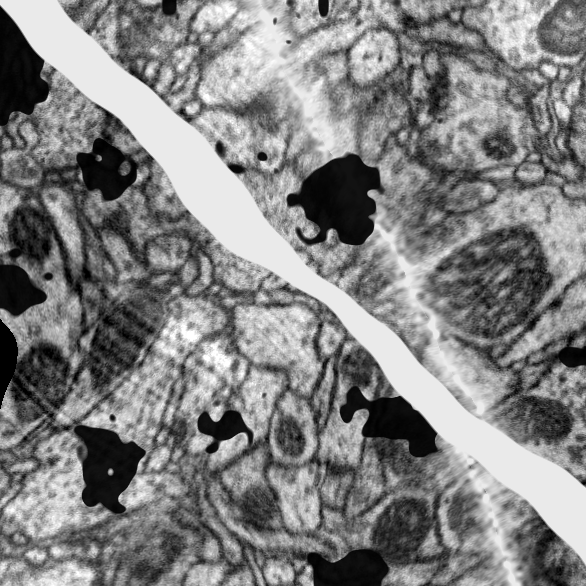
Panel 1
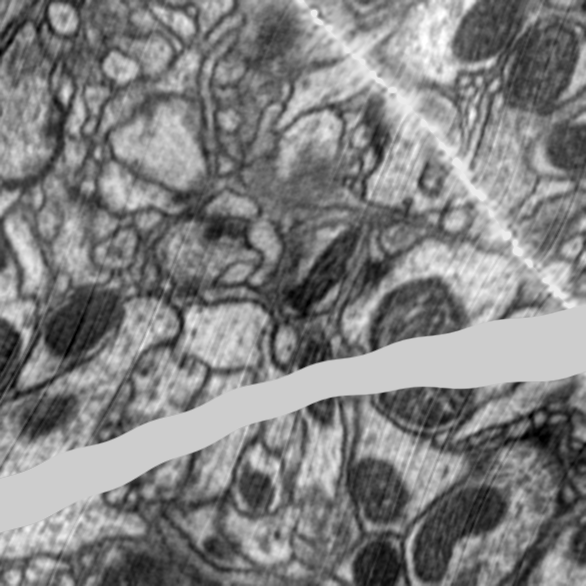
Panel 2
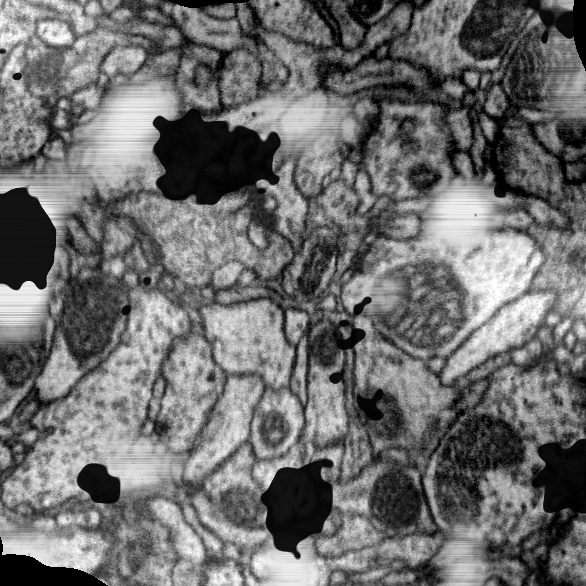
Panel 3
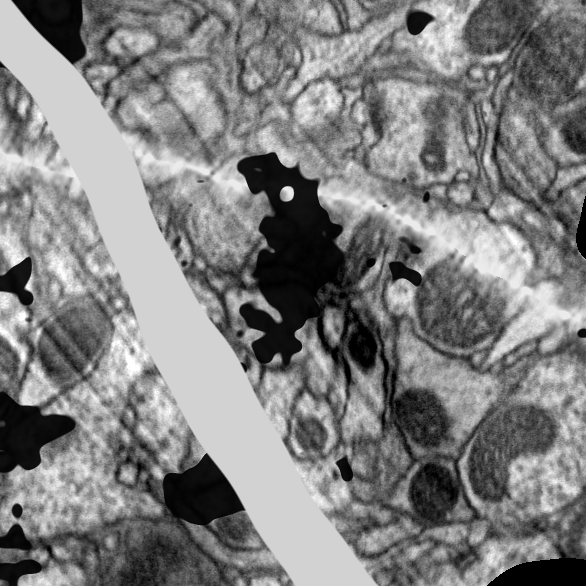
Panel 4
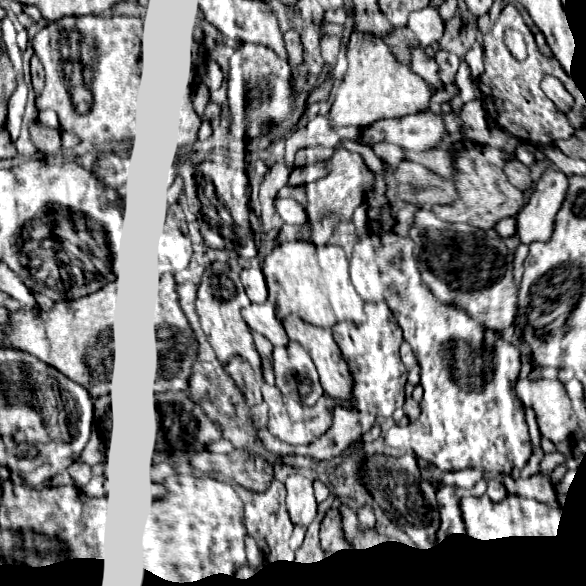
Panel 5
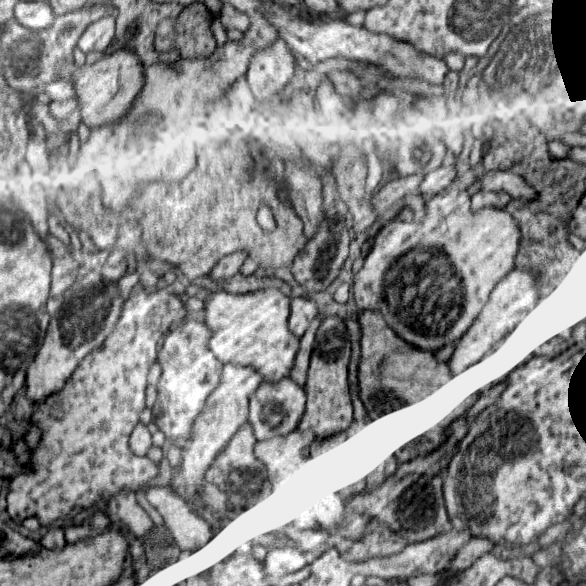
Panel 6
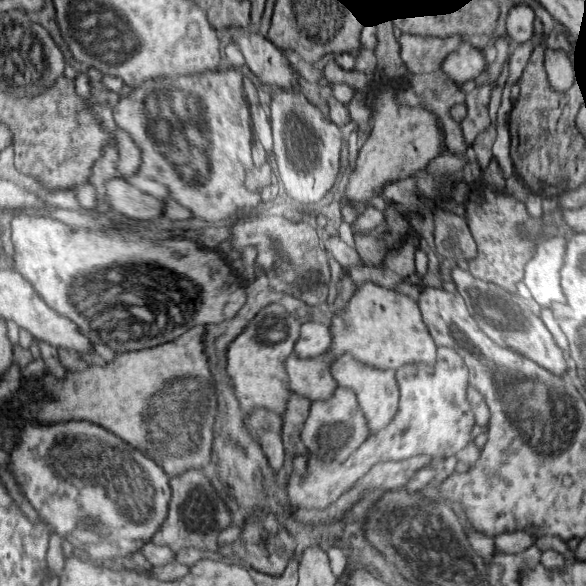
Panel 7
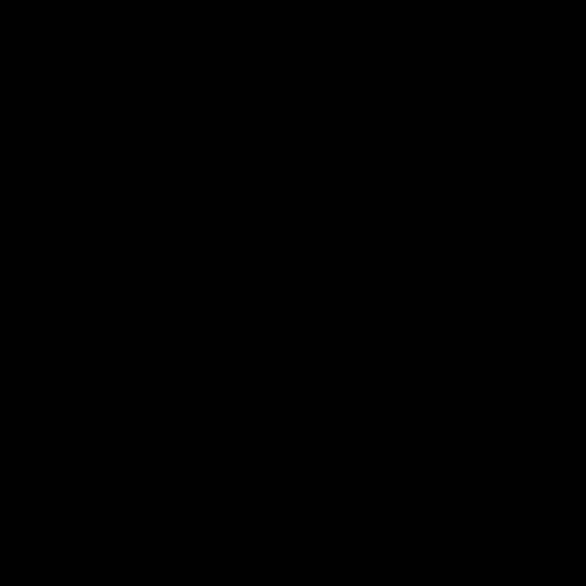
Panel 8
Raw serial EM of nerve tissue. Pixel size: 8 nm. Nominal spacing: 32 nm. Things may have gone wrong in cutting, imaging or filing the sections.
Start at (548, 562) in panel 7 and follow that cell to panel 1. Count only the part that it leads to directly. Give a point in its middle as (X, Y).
(38, 556)

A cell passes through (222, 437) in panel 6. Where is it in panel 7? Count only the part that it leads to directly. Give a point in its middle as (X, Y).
(378, 396)

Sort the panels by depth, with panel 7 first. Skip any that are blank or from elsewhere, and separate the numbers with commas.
7, 5, 2, 4, 1, 3, 6

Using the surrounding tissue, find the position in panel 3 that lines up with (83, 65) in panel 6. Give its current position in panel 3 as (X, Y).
(107, 83)

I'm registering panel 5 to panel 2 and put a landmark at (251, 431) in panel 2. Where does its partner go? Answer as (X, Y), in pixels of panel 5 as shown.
(300, 337)

